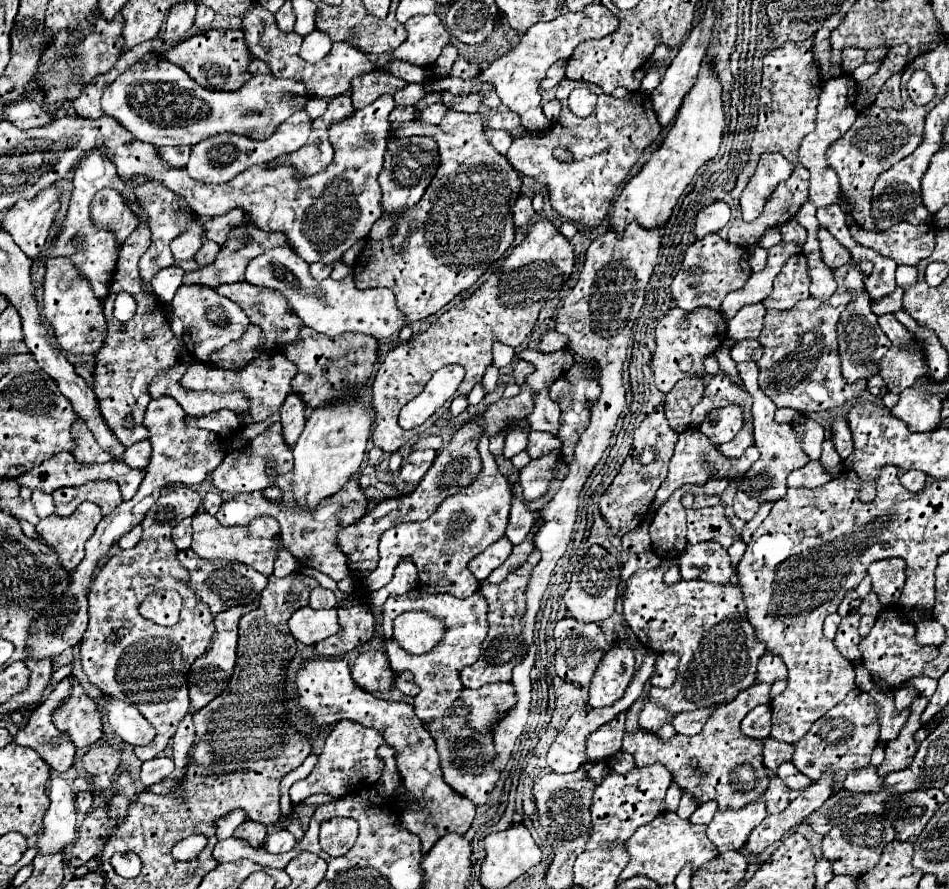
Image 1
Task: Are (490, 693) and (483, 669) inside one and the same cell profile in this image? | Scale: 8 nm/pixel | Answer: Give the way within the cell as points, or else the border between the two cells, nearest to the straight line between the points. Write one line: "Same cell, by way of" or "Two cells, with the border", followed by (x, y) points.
Two cells, with the border (464, 689), (479, 689), (481, 688), (481, 686), (484, 686), (488, 683), (511, 683)

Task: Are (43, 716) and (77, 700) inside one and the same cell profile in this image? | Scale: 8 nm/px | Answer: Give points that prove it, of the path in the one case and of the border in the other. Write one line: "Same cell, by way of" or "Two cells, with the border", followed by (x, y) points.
Two cells, with the border (73, 680), (71, 693), (67, 696), (64, 704), (54, 711), (53, 722), (60, 731), (63, 731), (63, 734), (70, 738), (72, 745), (75, 745)

